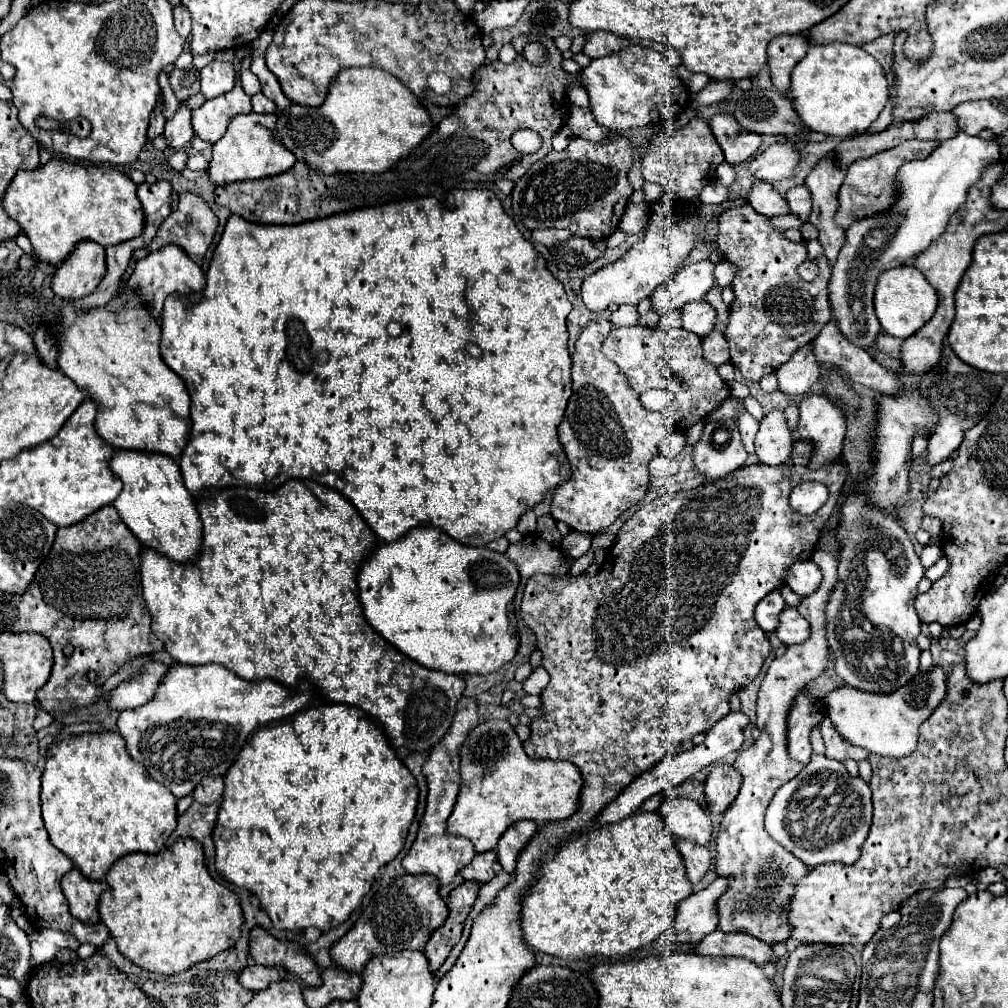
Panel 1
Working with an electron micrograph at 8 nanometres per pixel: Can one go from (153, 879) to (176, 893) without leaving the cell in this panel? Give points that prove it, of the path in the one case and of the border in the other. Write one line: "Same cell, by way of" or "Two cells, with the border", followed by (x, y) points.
Same cell, by way of (151, 882), (159, 886)

